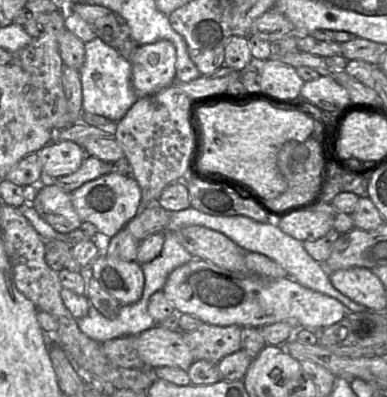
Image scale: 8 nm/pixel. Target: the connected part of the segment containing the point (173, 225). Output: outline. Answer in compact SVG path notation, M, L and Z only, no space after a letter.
M191 205L186 209L173 211L171 213L171 218L166 226L166 231L177 232L178 230L191 225L201 225L219 231L244 250L268 256L280 264L288 272L289 277L307 288L337 299L352 312L368 310L364 305L354 302L335 289L330 282L329 275L323 265L309 255L303 246L303 242L283 232L275 220L258 222L243 215L216 216L199 211Z

